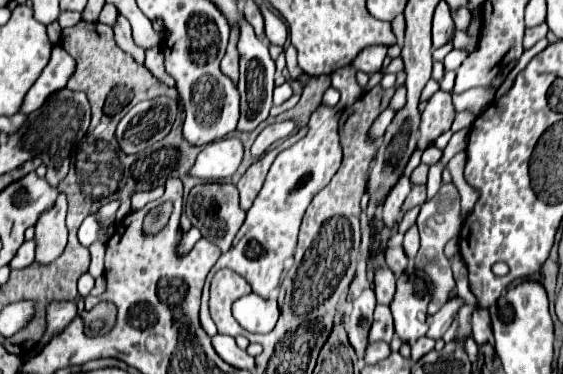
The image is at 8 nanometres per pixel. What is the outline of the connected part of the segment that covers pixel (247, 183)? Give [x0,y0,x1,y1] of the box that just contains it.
[237,127,307,207]

